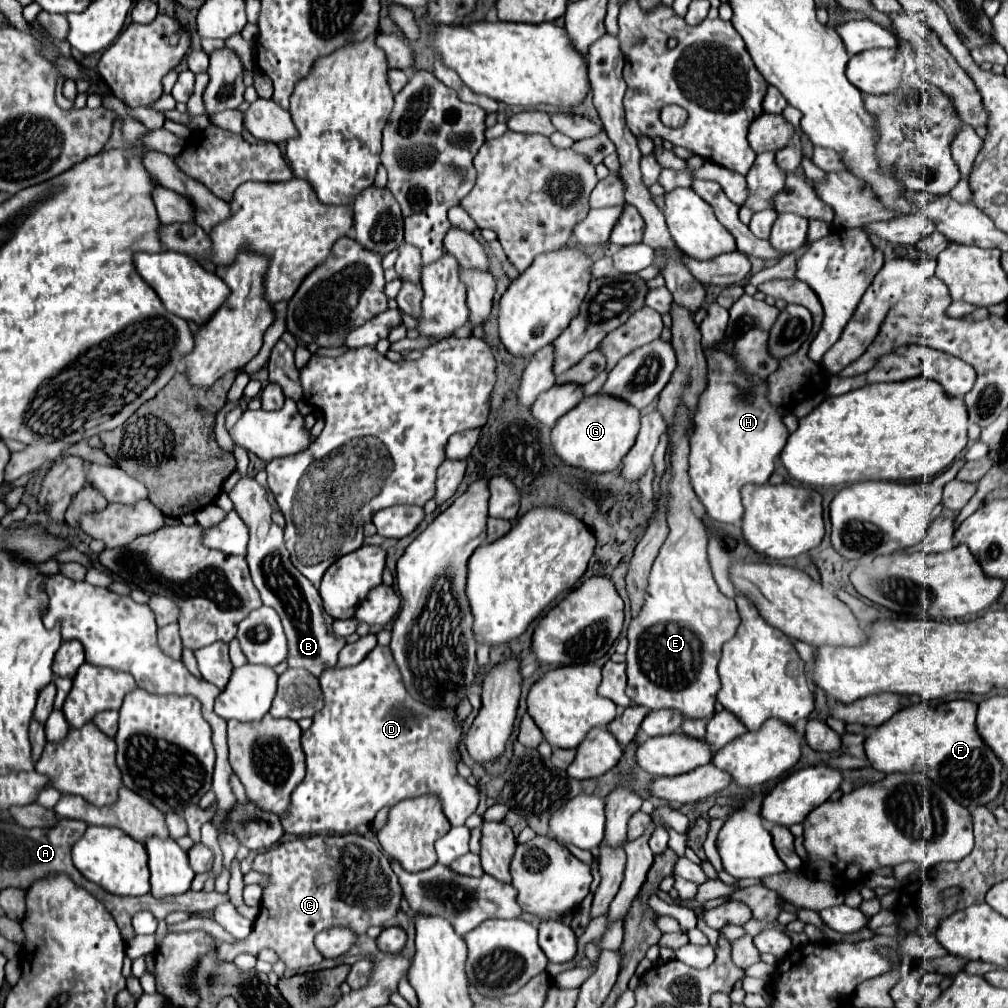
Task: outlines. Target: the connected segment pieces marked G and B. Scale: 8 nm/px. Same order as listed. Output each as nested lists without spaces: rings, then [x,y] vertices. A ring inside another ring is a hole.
[[[584,397],[574,411],[566,413],[552,429],[552,449],[564,465],[584,469],[588,473],[608,473],[620,467],[638,435],[638,409],[614,397]]]
[[[244,477],[228,493],[228,497],[236,507],[236,513],[242,515],[242,521],[246,521],[246,527],[250,531],[246,561],[250,567],[252,581],[260,591],[264,605],[270,605],[282,619],[284,633],[288,637],[288,667],[302,667],[310,671],[314,677],[320,677],[322,671],[338,663],[338,653],[346,645],[346,641],[332,633],[328,623],[330,617],[324,613],[318,589],[310,585],[310,581],[306,581],[306,577],[302,577],[302,573],[298,573],[298,569],[292,565],[290,553],[284,547],[284,529],[270,519],[272,507],[266,499],[266,489],[258,485],[256,479]]]

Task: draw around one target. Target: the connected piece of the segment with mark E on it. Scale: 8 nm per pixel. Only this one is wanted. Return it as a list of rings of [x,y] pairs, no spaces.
[[[678,409],[674,427],[668,433],[668,441],[672,443],[672,481],[670,481],[670,513],[668,513],[668,525],[670,535],[666,543],[660,549],[660,555],[656,557],[648,585],[644,595],[644,605],[630,621],[628,627],[628,653],[626,653],[626,673],[628,673],[628,687],[626,695],[636,703],[646,707],[648,711],[658,709],[672,709],[678,711],[684,719],[710,719],[714,715],[714,703],[716,693],[720,691],[720,677],[718,677],[718,661],[722,645],[736,633],[740,625],[740,615],[736,611],[734,599],[728,599],[718,591],[718,585],[712,577],[708,555],[706,555],[706,531],[702,521],[696,517],[692,505],[696,501],[696,495],[690,487],[688,479],[688,441],[686,441],[686,427],[688,427],[688,415],[686,409]]]

